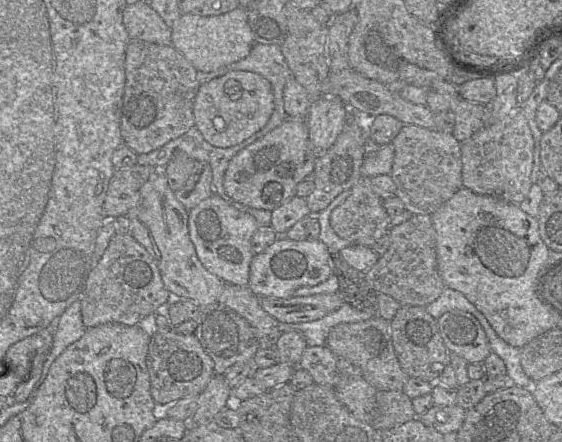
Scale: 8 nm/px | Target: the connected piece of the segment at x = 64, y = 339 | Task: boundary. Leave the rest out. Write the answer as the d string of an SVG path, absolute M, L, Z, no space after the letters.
M80 301L72 302L55 321L53 327L53 344L44 363L44 369L49 369L54 360L85 333Z

